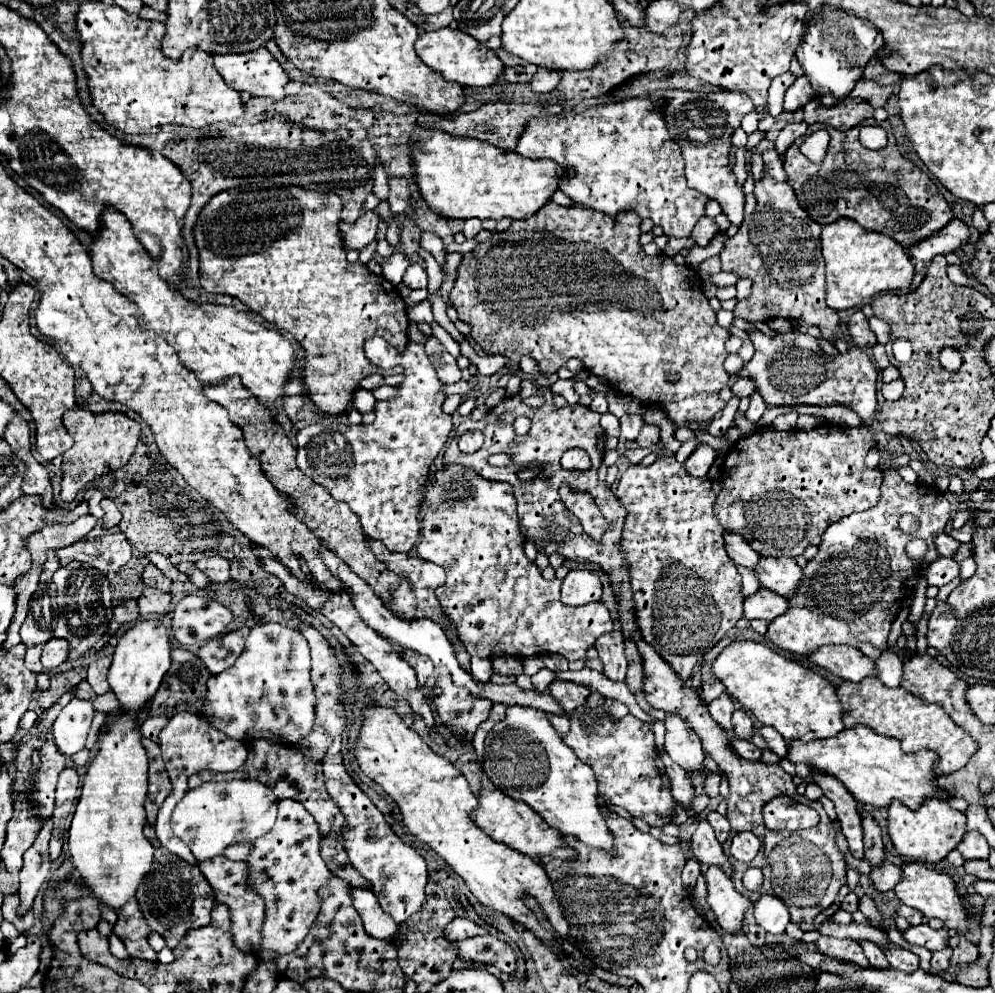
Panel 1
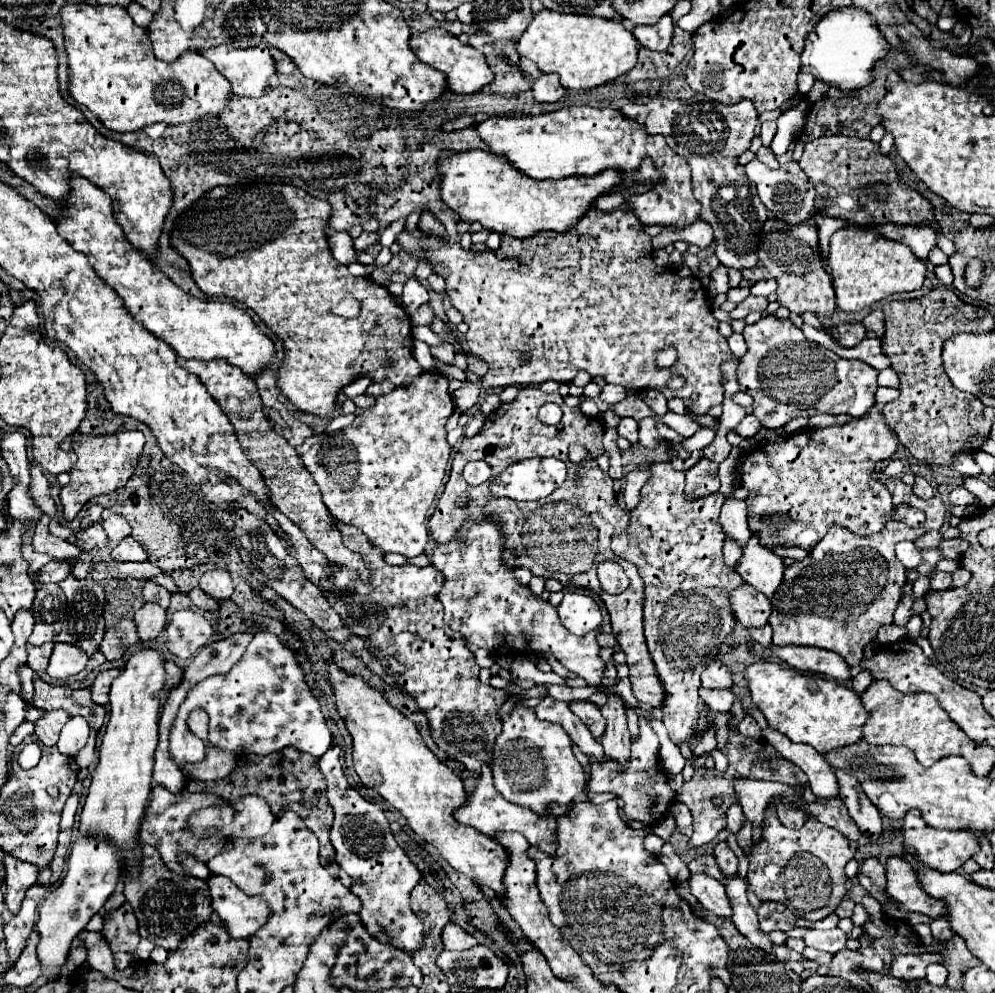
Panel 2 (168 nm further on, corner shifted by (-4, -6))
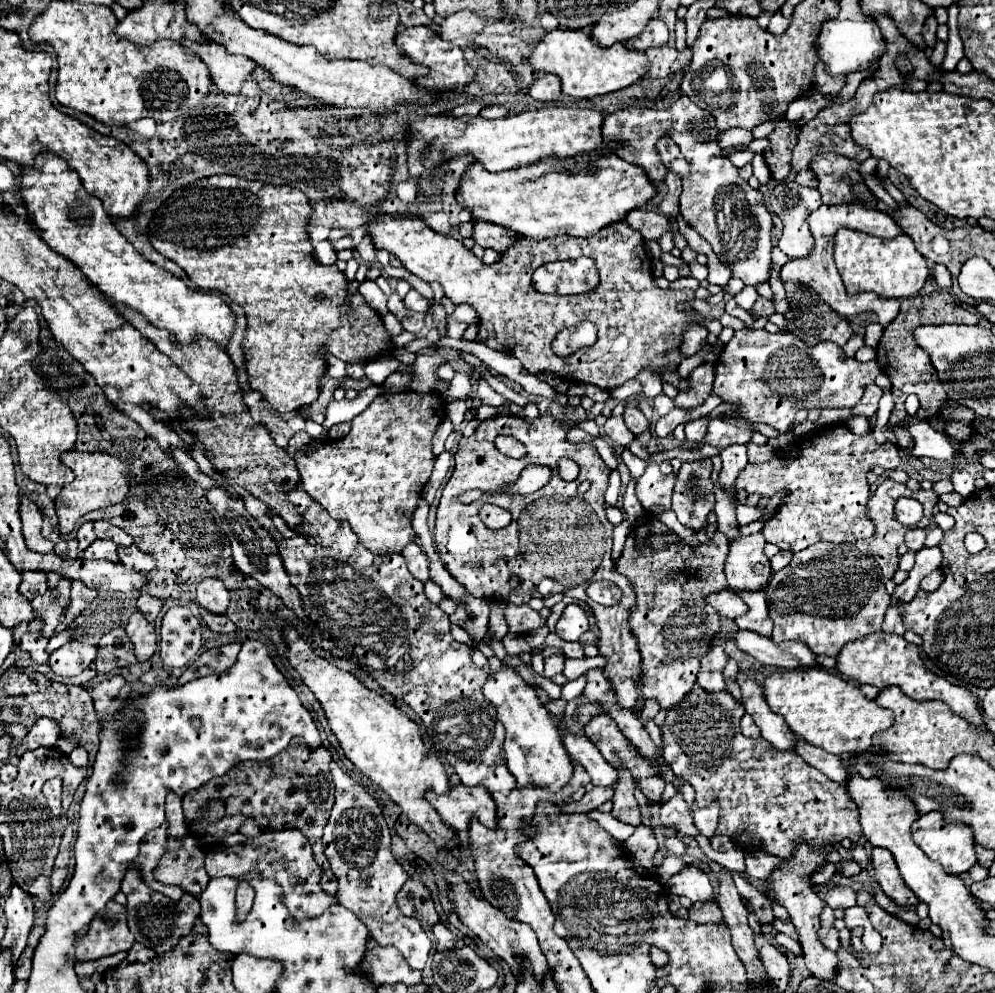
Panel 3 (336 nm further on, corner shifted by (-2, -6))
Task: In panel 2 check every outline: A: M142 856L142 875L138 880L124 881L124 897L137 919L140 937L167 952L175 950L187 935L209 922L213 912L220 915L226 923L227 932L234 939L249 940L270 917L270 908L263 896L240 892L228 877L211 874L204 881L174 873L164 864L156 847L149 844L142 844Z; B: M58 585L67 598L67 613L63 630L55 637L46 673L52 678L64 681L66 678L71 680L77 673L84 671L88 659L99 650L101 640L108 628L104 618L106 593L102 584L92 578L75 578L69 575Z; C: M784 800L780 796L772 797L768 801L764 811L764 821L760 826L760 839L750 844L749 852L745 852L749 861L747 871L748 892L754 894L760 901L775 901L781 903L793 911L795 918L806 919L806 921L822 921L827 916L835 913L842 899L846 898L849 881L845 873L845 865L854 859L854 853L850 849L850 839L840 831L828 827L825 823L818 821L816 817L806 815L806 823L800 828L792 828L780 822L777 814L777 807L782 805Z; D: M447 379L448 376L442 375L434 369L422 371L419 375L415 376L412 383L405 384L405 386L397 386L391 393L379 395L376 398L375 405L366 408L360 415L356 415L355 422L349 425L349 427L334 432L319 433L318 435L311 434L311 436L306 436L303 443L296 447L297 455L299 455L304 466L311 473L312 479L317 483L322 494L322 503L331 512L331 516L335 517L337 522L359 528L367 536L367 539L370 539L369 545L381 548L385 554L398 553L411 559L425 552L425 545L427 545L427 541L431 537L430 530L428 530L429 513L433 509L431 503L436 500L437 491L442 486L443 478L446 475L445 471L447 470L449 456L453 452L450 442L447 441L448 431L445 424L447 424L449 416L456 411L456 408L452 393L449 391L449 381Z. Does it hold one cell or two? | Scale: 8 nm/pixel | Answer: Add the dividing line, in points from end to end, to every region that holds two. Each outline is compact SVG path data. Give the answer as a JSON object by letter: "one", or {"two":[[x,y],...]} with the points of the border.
{"A":{"two":[[207,880],[211,906],[214,911]]},"B":{"two":[[54,642],[61,641],[75,644],[89,657]]},"C":"one","D":"one"}

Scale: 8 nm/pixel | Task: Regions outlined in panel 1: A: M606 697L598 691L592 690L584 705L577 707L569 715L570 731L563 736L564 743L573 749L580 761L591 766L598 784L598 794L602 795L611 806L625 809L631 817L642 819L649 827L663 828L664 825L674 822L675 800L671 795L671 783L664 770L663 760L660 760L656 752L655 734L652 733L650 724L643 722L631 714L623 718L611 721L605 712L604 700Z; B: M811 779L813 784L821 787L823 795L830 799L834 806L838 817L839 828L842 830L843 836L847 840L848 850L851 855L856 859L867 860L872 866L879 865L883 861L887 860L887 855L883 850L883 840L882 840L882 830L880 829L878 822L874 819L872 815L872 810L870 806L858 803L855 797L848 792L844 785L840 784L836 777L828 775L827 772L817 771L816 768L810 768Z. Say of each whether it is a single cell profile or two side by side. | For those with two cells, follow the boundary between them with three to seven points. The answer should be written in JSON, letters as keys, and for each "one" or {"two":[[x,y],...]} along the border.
{"A":"one","B":{"two":[[859,803],[857,805],[857,812],[861,819],[864,857]]}}

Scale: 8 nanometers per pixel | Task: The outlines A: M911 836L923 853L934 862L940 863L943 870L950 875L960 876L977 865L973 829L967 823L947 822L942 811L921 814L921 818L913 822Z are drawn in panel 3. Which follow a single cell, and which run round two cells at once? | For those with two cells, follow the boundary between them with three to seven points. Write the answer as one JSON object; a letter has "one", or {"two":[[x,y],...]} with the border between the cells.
{"A":"one"}

